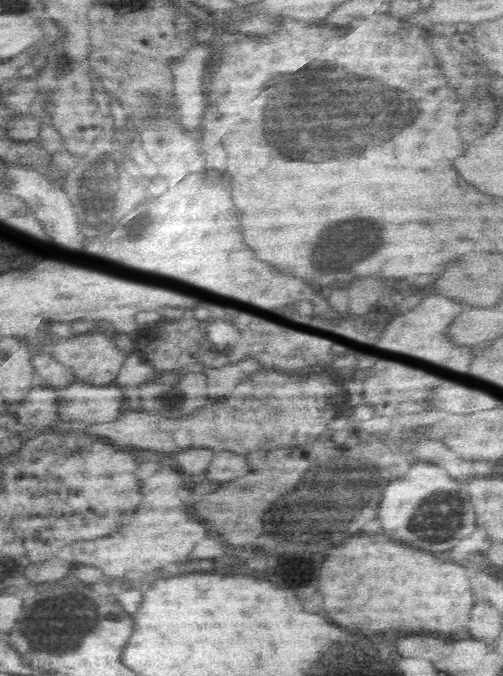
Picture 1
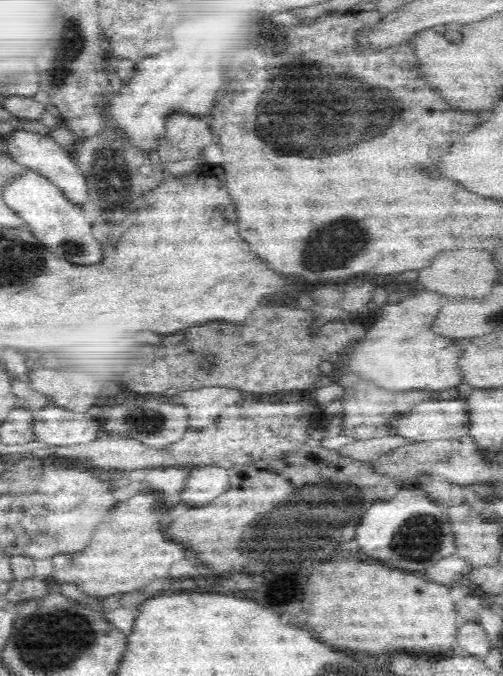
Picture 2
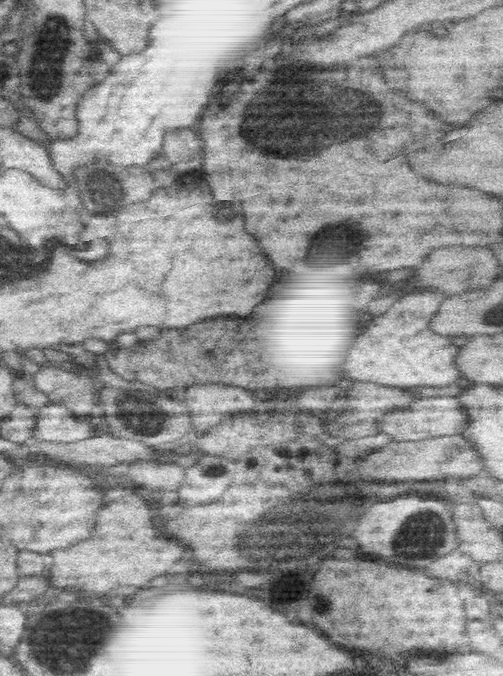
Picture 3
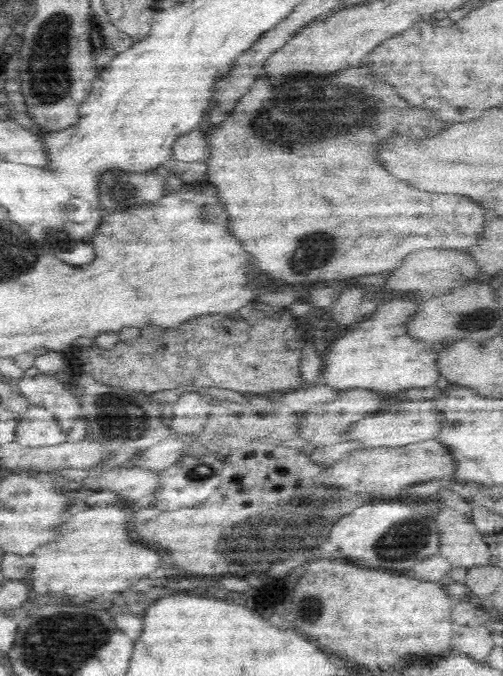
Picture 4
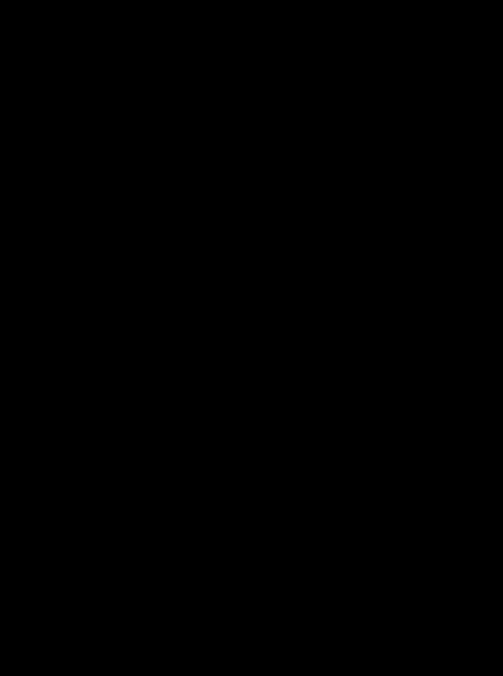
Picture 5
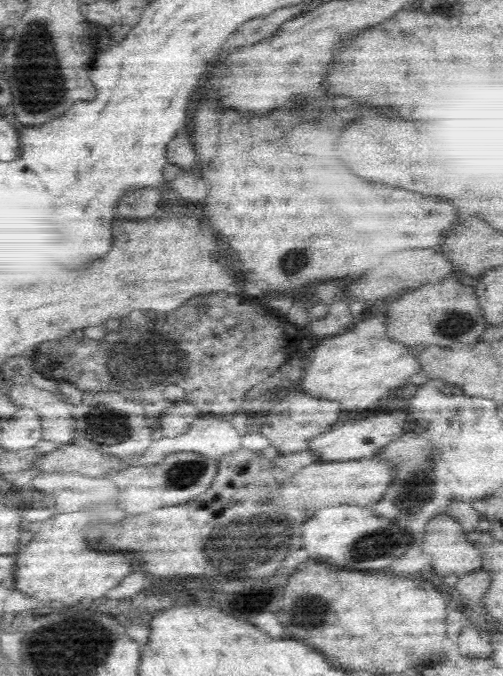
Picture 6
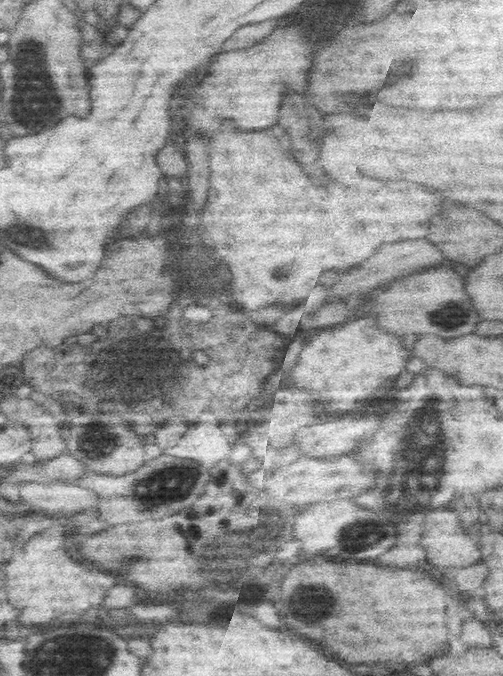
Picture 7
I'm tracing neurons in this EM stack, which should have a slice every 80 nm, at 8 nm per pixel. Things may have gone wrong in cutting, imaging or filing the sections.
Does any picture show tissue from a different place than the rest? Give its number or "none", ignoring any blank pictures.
none

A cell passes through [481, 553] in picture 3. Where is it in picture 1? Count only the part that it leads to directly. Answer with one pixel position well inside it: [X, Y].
[498, 509]

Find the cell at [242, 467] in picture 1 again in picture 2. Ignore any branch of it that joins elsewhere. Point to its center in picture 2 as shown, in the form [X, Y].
[203, 484]

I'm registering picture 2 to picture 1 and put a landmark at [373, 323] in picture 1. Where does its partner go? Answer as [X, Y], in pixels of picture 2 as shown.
[371, 317]

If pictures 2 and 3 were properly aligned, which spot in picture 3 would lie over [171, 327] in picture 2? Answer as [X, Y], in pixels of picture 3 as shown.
[181, 324]

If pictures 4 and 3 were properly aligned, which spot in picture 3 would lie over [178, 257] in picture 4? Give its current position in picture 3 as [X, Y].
[188, 254]

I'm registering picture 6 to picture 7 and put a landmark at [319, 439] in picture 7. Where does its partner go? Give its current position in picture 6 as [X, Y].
[316, 449]

